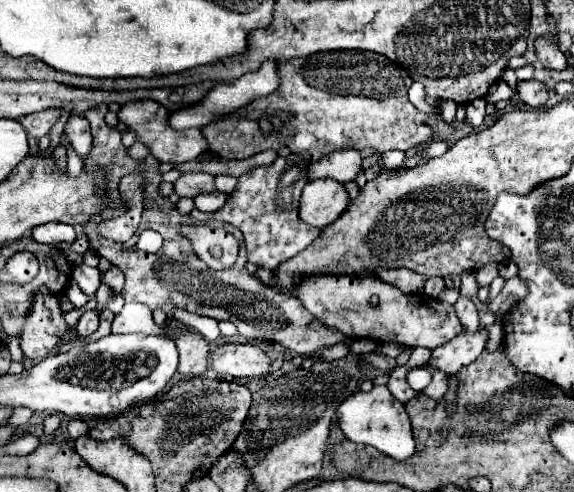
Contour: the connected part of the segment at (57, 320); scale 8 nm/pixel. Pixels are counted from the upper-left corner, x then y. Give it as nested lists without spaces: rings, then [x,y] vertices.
[[[37,288],[33,292],[33,302],[25,326],[21,332],[21,350],[29,360],[45,358],[57,348],[59,338],[67,332],[63,322],[63,310],[59,308],[59,298],[47,288]]]

